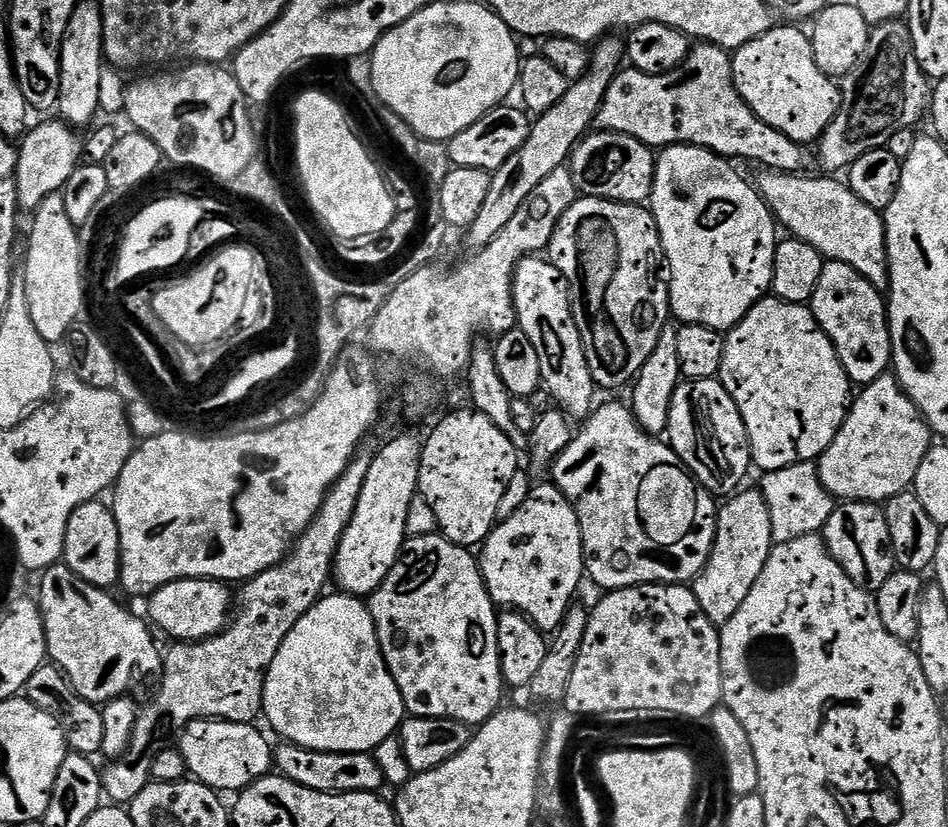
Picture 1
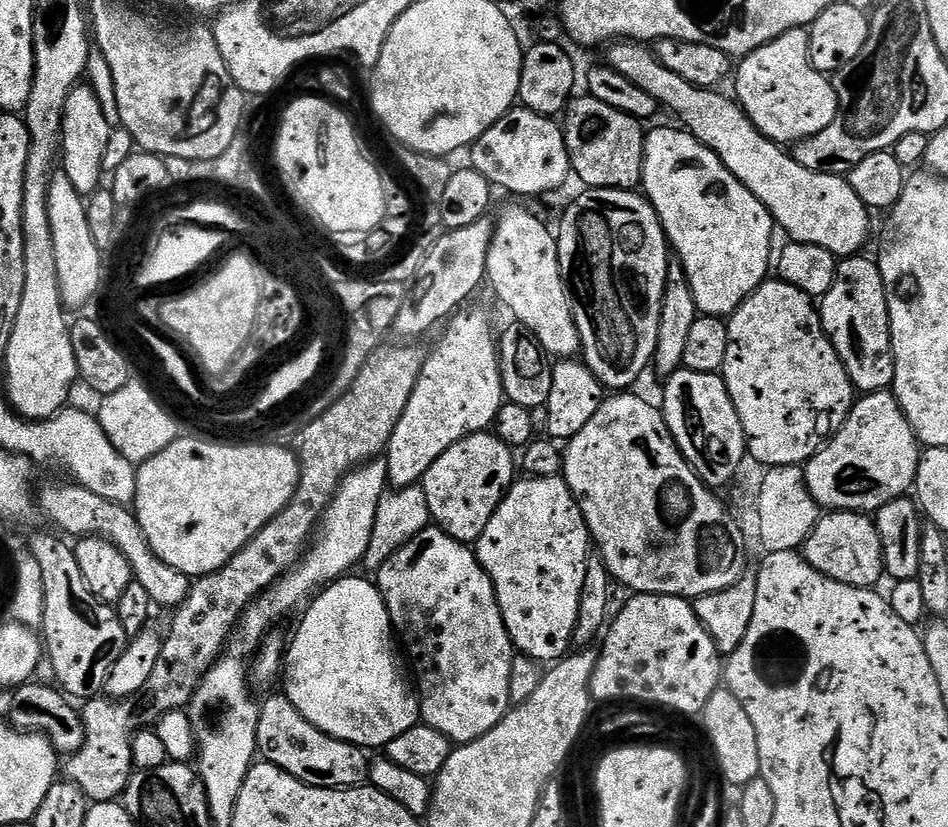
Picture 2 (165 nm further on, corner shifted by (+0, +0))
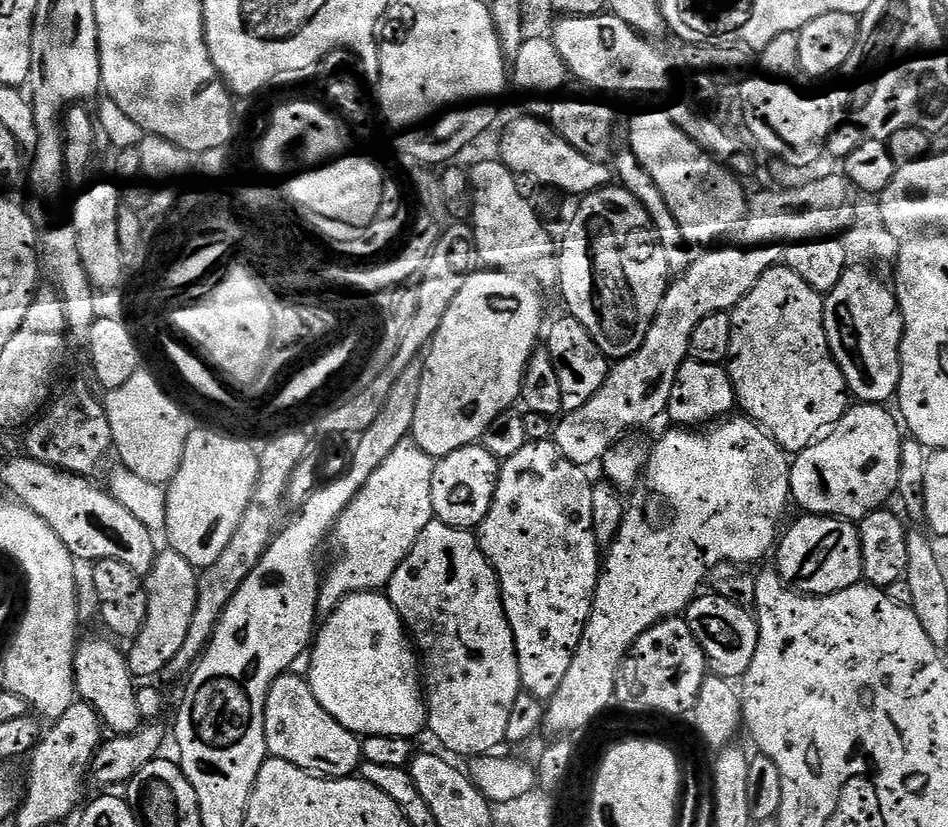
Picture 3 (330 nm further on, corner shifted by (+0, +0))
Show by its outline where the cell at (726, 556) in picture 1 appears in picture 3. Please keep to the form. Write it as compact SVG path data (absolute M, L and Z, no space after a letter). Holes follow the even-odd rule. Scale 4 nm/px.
M701 594L688 605L686 619L698 646L708 657L711 675L724 680L739 681L754 662L754 650L758 650L758 626L755 615L749 609L740 608L731 596Z

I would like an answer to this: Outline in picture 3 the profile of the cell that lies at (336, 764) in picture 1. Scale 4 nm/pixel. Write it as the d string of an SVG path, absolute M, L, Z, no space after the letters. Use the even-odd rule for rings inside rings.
M285 674L275 680L266 698L264 725L269 757L290 762L315 776L351 777L362 763L361 737L322 710L303 675L292 675Z

